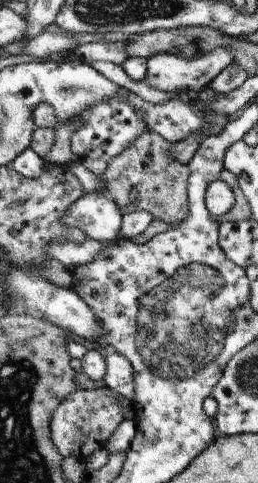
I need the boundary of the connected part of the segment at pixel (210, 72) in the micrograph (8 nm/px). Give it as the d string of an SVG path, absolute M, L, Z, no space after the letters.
M224 47L214 49L214 51L194 59L186 59L171 53L158 53L158 55L147 59L147 71L142 81L148 87L154 87L154 89L164 91L164 93L182 93L182 91L198 93L218 77L223 66L234 62L233 52L226 51Z

